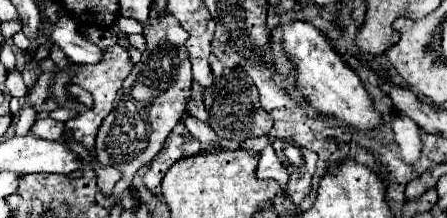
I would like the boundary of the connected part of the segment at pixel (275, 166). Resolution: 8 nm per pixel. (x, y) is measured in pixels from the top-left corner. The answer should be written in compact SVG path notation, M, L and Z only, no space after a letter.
M268 146L268 148L264 148L262 152L260 152L260 164L258 164L258 172L256 172L260 178L272 178L272 180L276 180L280 186L284 186L286 182L288 182L288 172L286 172L286 168L282 166L282 162L278 160L278 156L276 156L276 152L274 152L274 148L272 146Z

